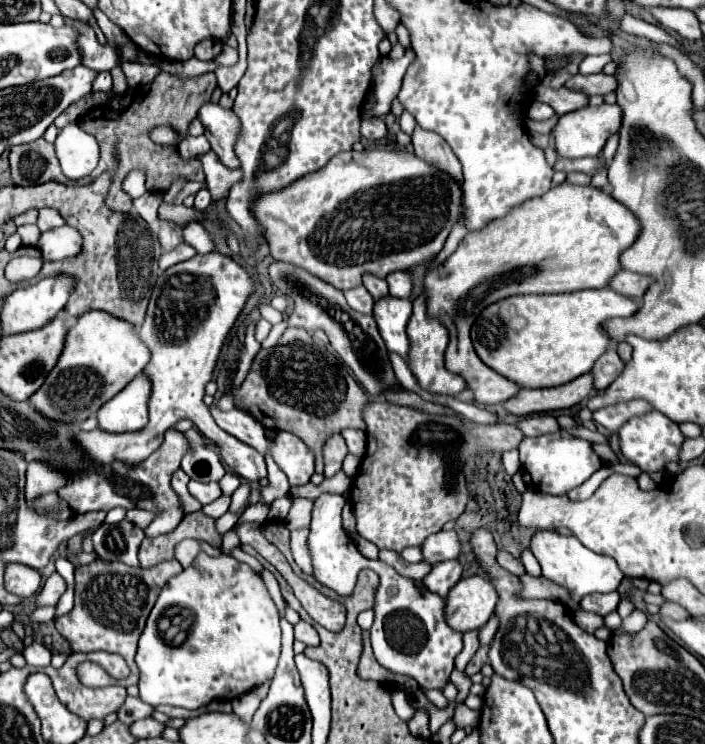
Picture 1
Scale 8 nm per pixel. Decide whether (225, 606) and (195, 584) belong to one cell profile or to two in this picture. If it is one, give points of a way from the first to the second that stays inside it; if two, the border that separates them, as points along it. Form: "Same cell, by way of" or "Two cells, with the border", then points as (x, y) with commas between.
Same cell, by way of (219, 604)

